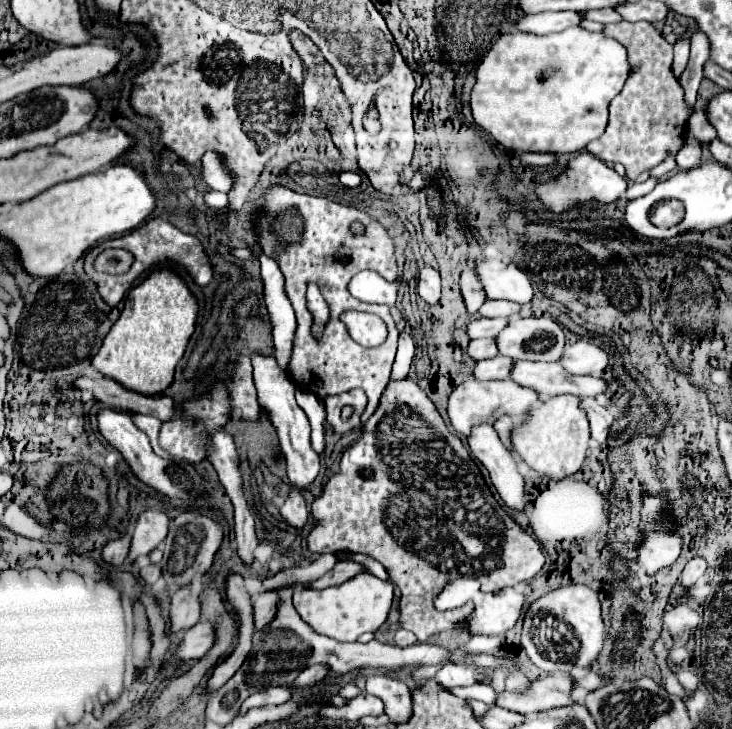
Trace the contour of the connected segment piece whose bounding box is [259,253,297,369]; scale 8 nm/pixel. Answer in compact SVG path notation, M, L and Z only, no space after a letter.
M259 253L259 263L261 263L263 285L265 285L265 307L269 311L269 321L273 323L273 337L275 337L273 355L277 363L285 369L293 351L297 321L295 321L291 301L287 299L287 293L285 293L285 277L277 261Z

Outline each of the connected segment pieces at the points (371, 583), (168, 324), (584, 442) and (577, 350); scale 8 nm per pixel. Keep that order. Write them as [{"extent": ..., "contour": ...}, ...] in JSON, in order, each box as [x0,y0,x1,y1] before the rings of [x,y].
[{"extent":[293,575,393,643],"contour":[[[359,575],[343,585],[327,587],[321,591],[305,589],[293,593],[293,607],[301,619],[319,635],[331,637],[341,643],[357,641],[363,633],[375,633],[387,619],[393,603],[393,583],[381,581],[375,575]]]},{"extent":[91,265,197,395],"contour":[[[159,265],[129,291],[119,319],[113,323],[91,363],[103,375],[117,379],[131,391],[157,395],[173,381],[175,365],[183,357],[195,331],[197,313],[197,299],[183,277],[175,269]]]},{"extent":[513,395,589,481],"contour":[[[559,395],[531,409],[531,419],[527,419],[523,427],[513,429],[513,445],[531,469],[555,481],[579,471],[589,447],[589,421],[581,409],[581,399],[575,395]]]},{"extent":[563,341,609,375],"contour":[[[577,341],[565,349],[563,367],[573,375],[601,375],[609,365],[609,353],[589,341]]]}]

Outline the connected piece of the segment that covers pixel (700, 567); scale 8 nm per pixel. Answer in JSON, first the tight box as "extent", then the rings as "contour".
{"extent":[681,557,705,587],"contour":[[[695,557],[695,559],[691,559],[691,561],[685,565],[685,571],[683,571],[683,575],[681,575],[681,581],[683,581],[685,587],[691,587],[703,573],[705,573],[705,559]]]}

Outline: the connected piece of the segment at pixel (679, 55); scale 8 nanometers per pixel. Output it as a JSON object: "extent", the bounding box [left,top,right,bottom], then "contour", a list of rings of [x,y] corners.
{"extent":[673,39,690,79],"contour":[[[678,39],[673,45],[674,47],[674,60],[673,61],[673,71],[675,76],[679,79],[683,73],[690,54],[690,39]]]}

